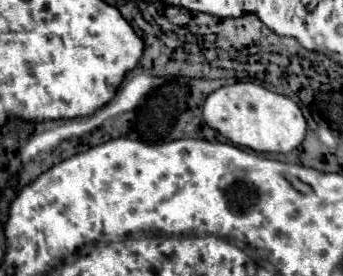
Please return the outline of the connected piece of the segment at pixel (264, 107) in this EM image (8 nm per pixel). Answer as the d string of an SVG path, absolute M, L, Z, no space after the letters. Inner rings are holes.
M236 82L232 86L222 86L216 92L212 92L202 106L203 121L210 128L218 130L224 138L228 138L236 146L246 146L256 152L292 152L298 148L306 136L306 120L302 116L302 110L296 102L292 102L288 96L270 92L268 88L254 84L254 82Z

